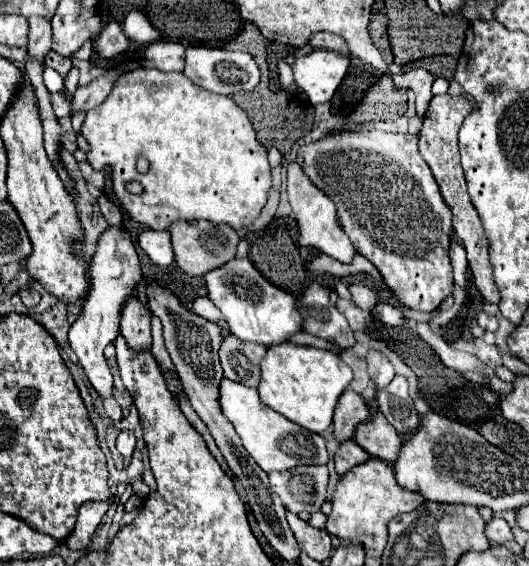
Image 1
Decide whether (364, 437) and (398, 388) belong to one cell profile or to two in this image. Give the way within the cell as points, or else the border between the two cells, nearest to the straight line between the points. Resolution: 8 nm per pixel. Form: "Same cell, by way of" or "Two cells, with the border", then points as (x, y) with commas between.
Two cells, with the border (376, 411), (380, 411), (386, 417), (386, 420), (388, 420), (388, 422), (399, 432), (399, 435), (403, 437)

